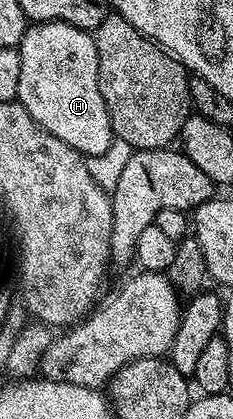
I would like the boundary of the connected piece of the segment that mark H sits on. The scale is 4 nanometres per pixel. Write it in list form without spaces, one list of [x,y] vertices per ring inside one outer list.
[[[50,20],[44,24],[35,22],[24,32],[19,43],[21,58],[21,86],[17,97],[18,103],[42,126],[53,138],[61,138],[73,150],[84,156],[105,154],[109,150],[113,133],[109,110],[105,106],[105,98],[99,85],[99,63],[97,62],[97,46],[94,35],[88,29],[78,28],[60,20]]]

